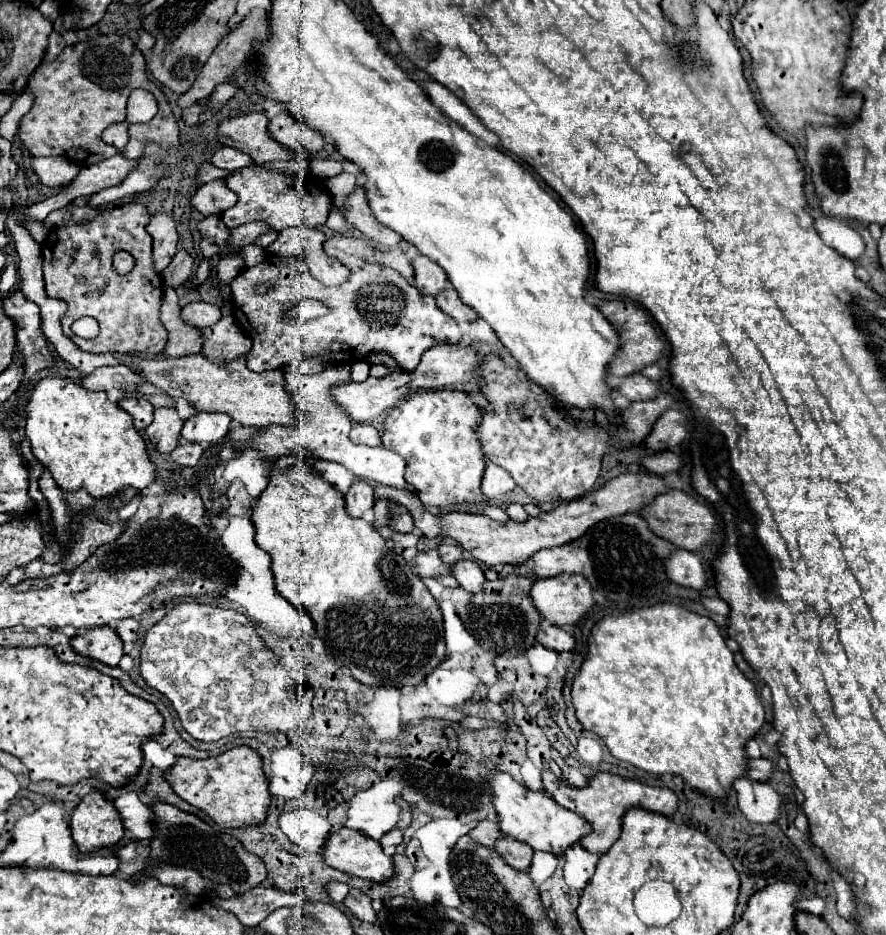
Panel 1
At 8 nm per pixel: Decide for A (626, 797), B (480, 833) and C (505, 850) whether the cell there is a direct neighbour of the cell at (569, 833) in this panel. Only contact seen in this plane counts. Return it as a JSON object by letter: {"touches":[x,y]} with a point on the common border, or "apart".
{"A":{"touches":[572,811]},"B":{"touches":[498,826]},"C":{"touches":[520,841]}}

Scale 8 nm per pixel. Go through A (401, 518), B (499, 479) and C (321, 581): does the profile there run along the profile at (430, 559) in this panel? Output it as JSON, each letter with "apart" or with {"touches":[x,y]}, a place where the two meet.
{"A":"apart","B":"apart","C":{"touches":[416,571]}}

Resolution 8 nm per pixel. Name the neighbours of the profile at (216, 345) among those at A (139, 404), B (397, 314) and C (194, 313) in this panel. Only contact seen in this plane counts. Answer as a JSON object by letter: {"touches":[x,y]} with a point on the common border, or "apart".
{"A":"apart","B":{"touches":[245,332]},"C":{"touches":[211,325]}}

